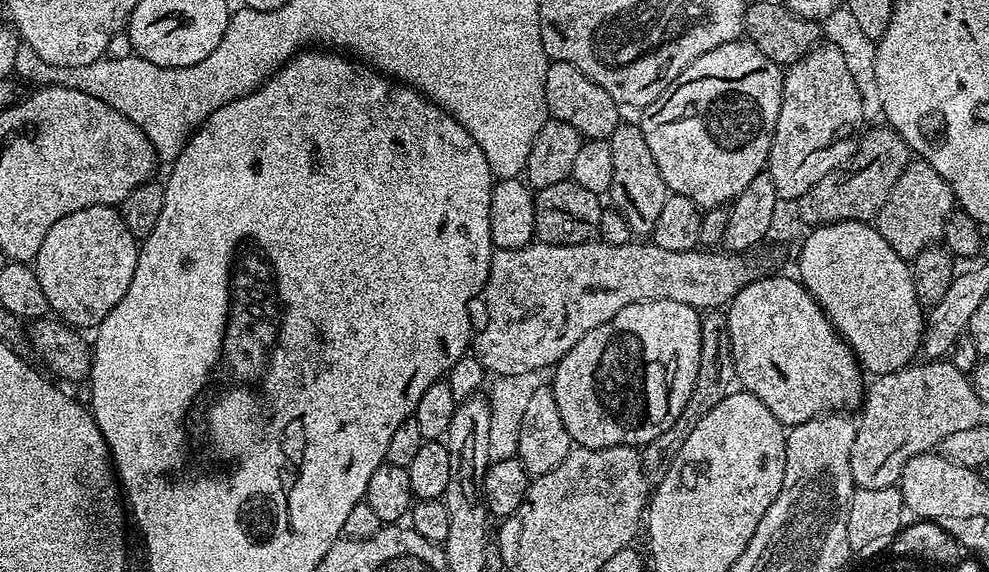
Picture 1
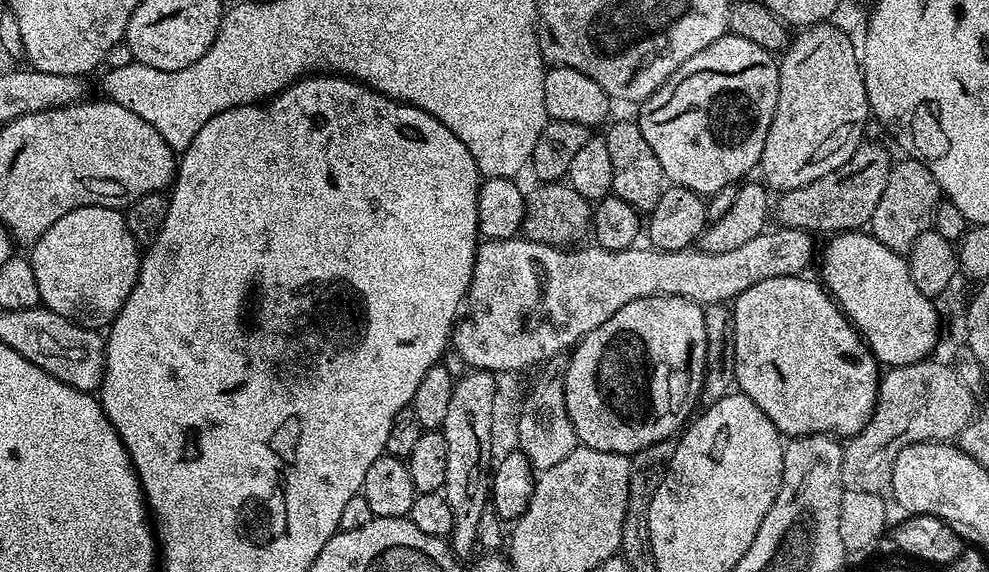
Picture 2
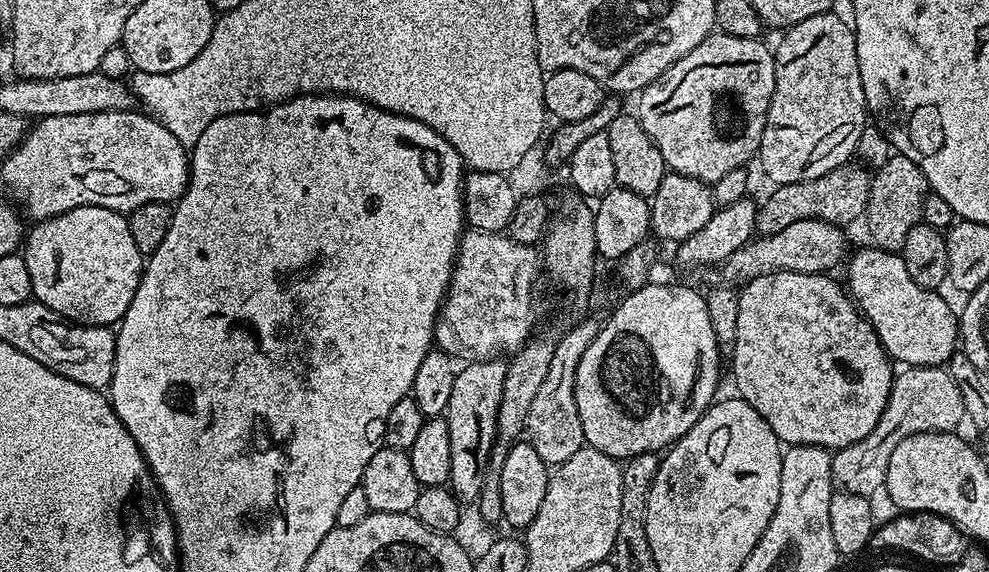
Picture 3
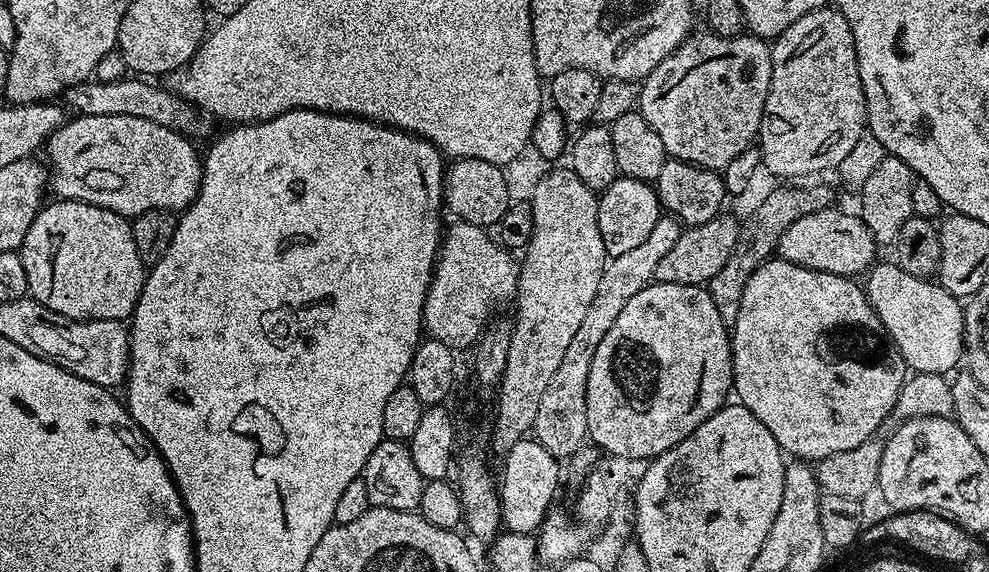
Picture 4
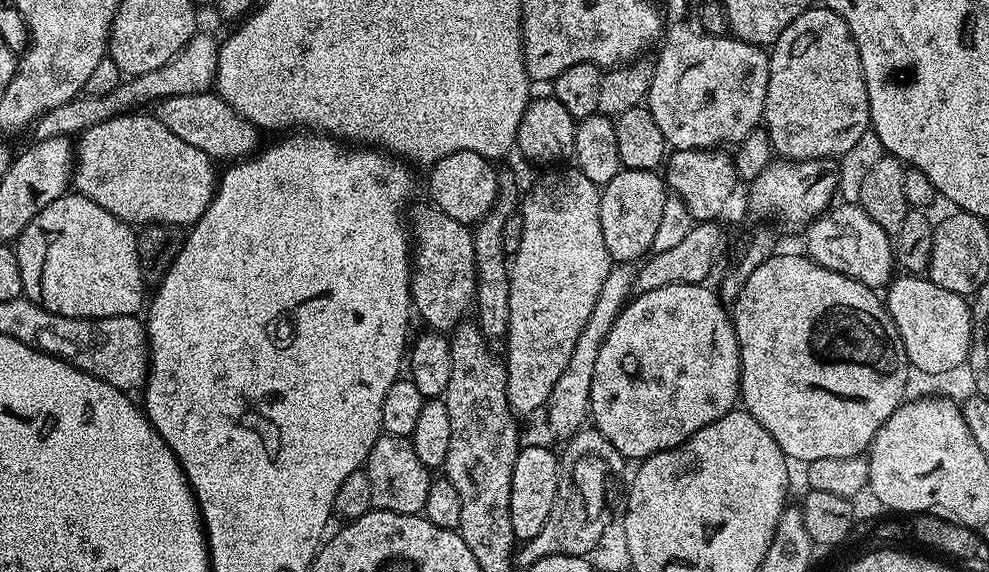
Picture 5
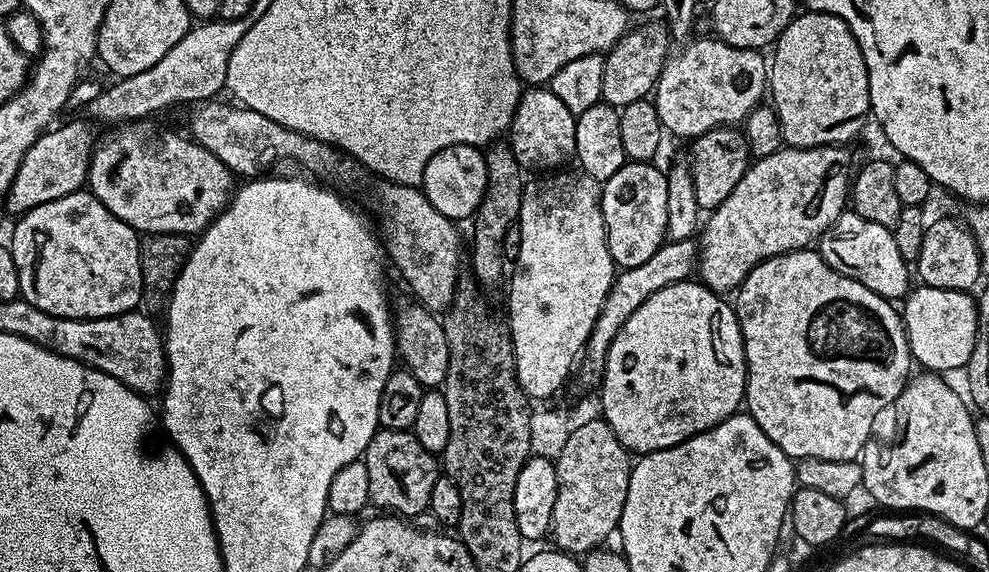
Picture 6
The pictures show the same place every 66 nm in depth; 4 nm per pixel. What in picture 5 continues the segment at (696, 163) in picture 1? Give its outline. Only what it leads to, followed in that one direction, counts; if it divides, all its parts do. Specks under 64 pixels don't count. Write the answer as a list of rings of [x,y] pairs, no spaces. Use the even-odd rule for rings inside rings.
[[[731,35],[712,36],[704,42],[704,52],[688,74],[688,82],[682,84],[682,96],[688,108],[674,108],[674,114],[653,114],[654,122],[662,130],[665,142],[673,149],[694,150],[695,148],[715,148],[735,146],[743,142],[746,134],[750,134],[761,123],[766,102],[766,86],[768,85],[769,53],[763,47],[746,44]]]

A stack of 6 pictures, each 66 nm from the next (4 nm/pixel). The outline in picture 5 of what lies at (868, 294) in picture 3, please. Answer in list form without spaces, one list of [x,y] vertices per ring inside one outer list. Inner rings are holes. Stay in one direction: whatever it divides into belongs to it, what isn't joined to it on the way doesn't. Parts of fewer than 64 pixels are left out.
[[[900,274],[887,285],[886,303],[888,313],[898,326],[898,334],[902,338],[902,346],[906,350],[906,358],[913,369],[925,372],[928,376],[940,376],[943,372],[952,372],[959,364],[963,365],[972,349],[972,309],[965,297],[954,294],[950,290],[942,290],[942,286],[934,286],[934,282],[920,274]]]

